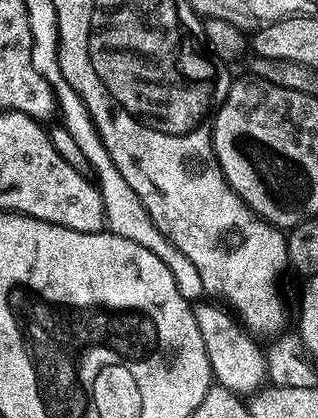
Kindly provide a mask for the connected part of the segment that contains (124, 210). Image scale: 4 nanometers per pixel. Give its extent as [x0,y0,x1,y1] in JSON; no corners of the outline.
[93,154,204,302]

